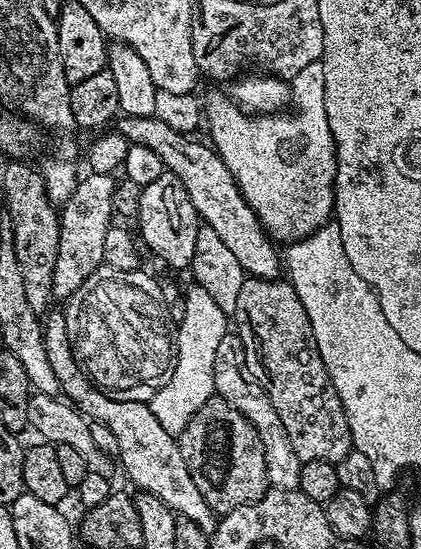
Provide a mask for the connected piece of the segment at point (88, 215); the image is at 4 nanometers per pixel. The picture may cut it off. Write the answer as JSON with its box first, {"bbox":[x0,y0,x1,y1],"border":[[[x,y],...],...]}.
{"bbox":[52,172,118,298],"border":[[[88,172],[85,177],[85,180],[84,177],[77,179],[74,194],[70,194],[70,198],[58,212],[60,237],[58,238],[58,262],[54,262],[54,286],[52,287],[52,295],[56,298],[73,296],[82,286],[82,282],[86,282],[86,278],[90,278],[90,274],[94,274],[102,267],[104,263],[102,249],[106,239],[106,230],[110,230],[114,226],[112,199],[118,183],[117,177],[98,174],[97,172]]]}

